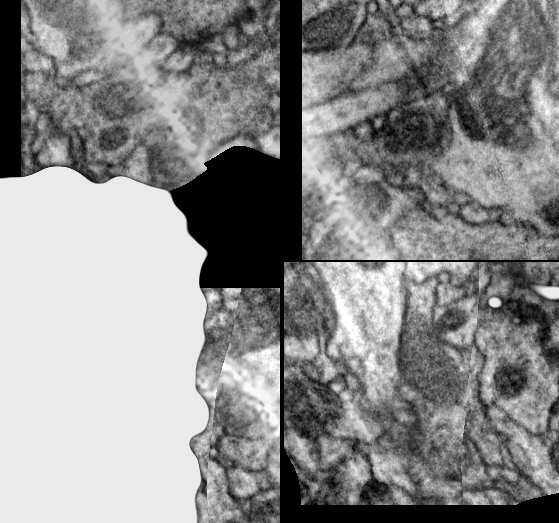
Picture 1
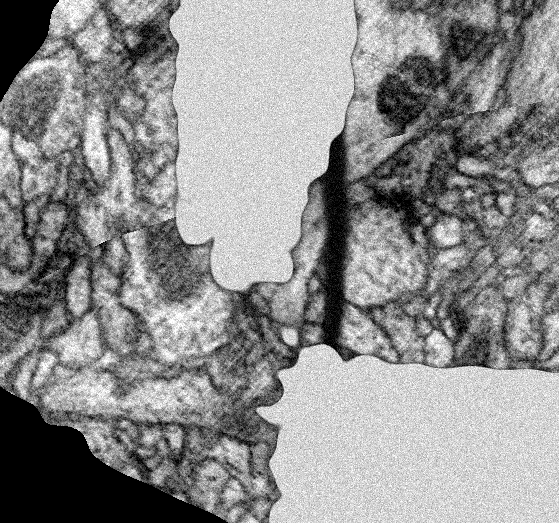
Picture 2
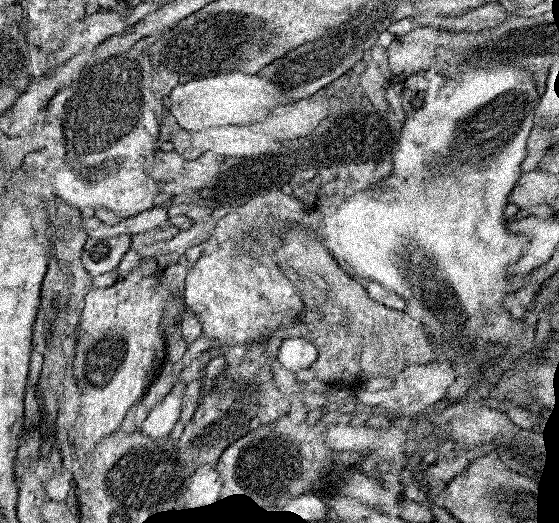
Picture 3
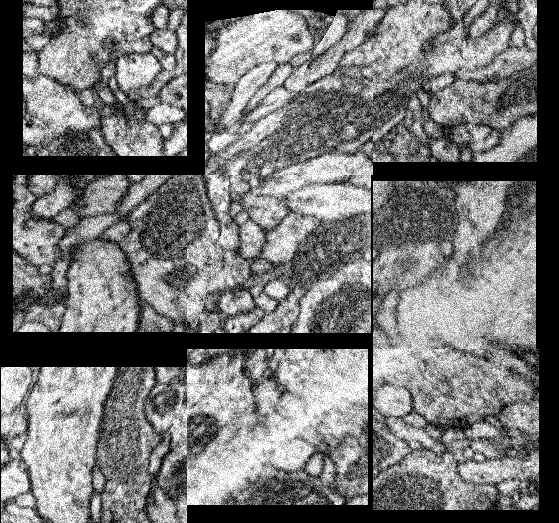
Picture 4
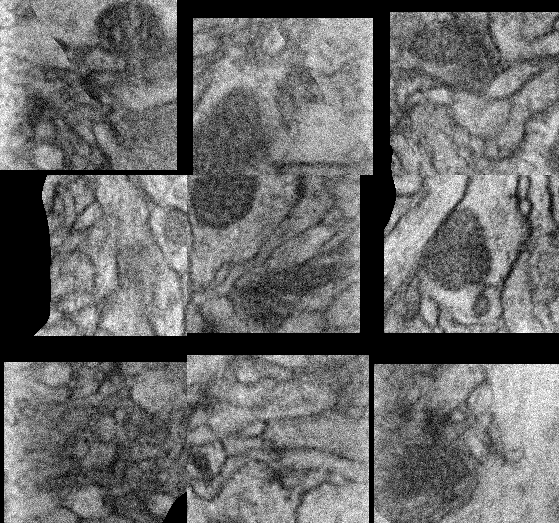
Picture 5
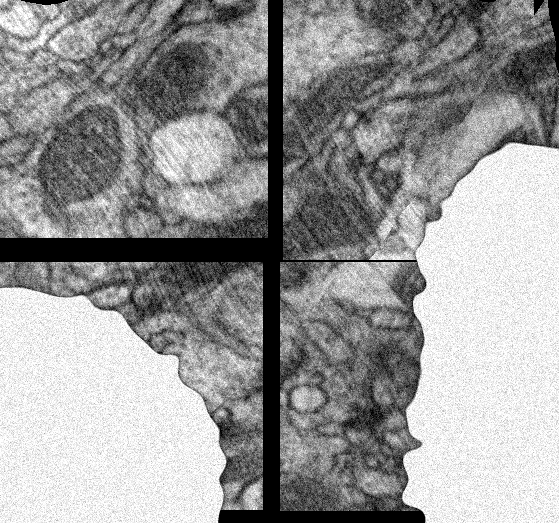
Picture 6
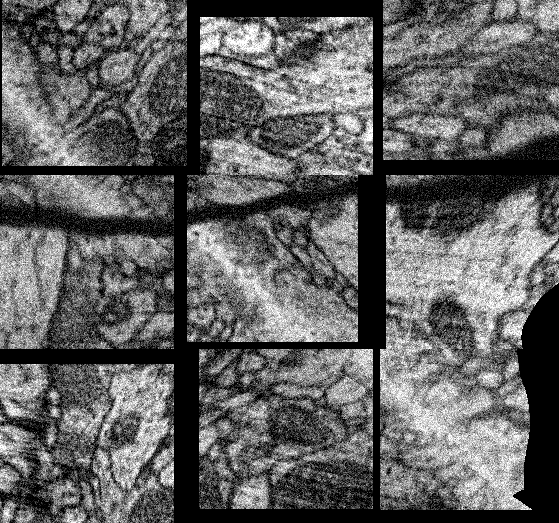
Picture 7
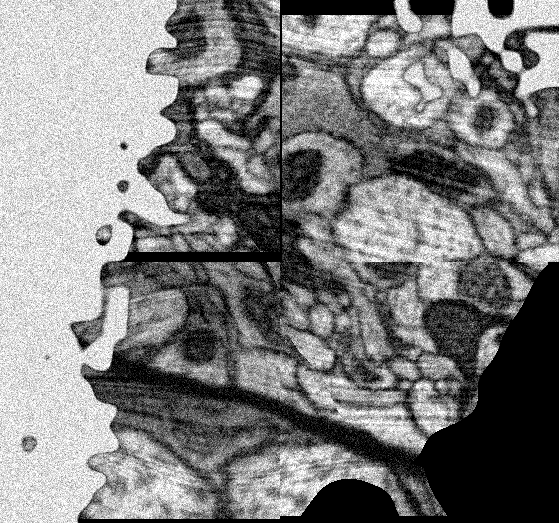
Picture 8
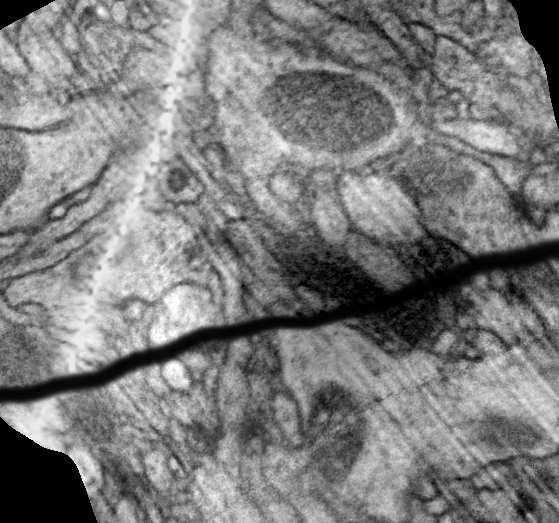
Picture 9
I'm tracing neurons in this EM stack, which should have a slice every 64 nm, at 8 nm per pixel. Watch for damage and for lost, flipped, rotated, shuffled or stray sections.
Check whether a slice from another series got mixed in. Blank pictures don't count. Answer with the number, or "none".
8

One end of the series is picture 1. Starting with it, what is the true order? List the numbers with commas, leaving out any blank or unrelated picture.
1, 7, 4, 3, 6, 9, 5, 2

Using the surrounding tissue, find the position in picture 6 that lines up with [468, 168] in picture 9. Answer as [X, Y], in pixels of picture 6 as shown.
[172, 48]

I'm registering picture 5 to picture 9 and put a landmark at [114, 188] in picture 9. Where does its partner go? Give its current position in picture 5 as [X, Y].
[174, 329]

